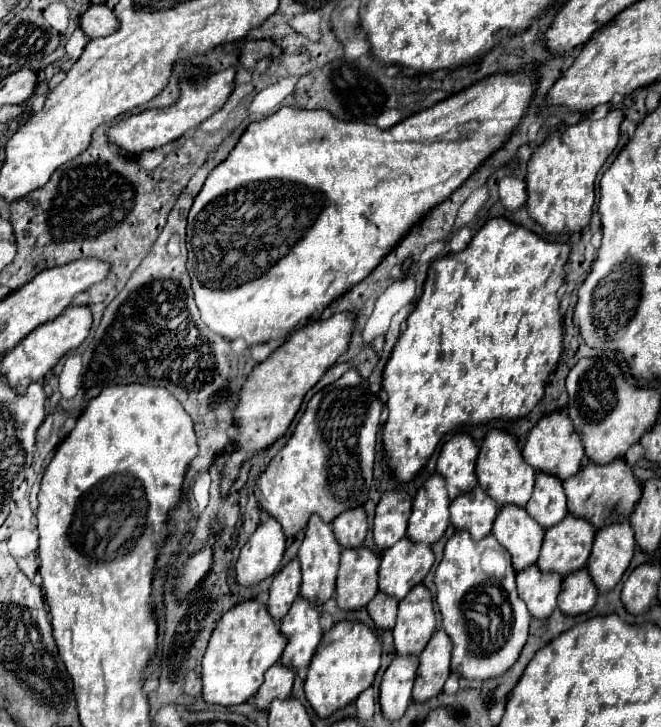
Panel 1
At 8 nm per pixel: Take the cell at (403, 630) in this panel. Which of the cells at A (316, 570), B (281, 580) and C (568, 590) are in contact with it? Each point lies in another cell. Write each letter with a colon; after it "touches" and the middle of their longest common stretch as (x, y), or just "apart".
A: apart
B: apart
C: apart

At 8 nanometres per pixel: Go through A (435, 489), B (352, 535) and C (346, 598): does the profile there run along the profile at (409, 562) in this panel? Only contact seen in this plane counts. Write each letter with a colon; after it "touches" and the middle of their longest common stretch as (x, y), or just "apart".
A: touches (417, 543)
B: apart
C: touches (377, 570)

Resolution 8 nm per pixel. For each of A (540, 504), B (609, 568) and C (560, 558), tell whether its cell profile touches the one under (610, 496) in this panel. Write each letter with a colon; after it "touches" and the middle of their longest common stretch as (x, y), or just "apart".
A: touches (565, 496)
B: touches (611, 522)
C: touches (584, 518)

